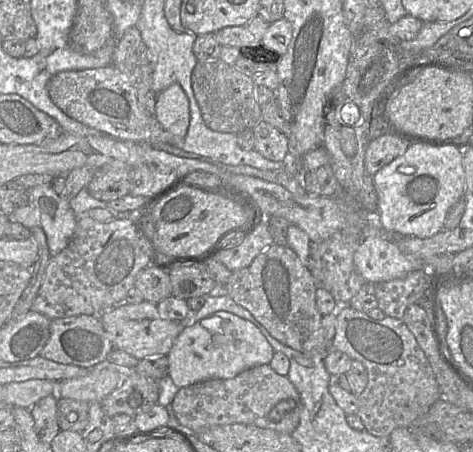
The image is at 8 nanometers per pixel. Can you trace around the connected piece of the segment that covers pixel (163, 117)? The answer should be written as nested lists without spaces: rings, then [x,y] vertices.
[[[178,83],[158,93],[154,116],[164,129],[175,136],[185,137],[190,122],[189,100]]]

